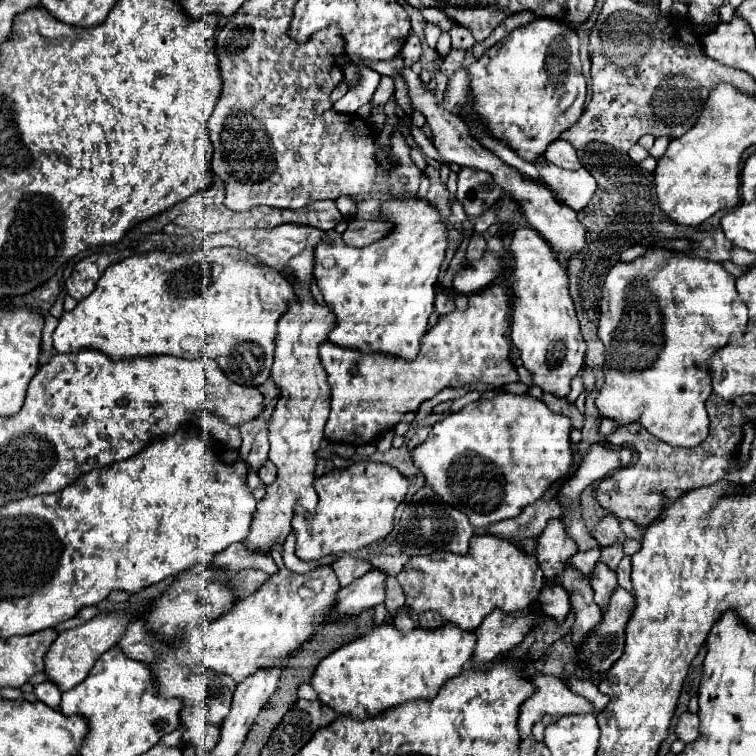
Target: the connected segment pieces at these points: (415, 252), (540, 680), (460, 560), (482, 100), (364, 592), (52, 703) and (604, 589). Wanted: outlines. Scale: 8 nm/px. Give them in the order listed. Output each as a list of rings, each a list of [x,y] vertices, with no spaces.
[[[397,198],[385,202],[383,214],[383,218],[391,220],[395,228],[389,236],[367,248],[347,246],[341,234],[334,229],[327,231],[331,244],[319,244],[315,248],[313,276],[323,298],[337,316],[337,326],[329,332],[329,342],[365,354],[373,350],[373,354],[387,354],[401,360],[413,360],[419,352],[419,342],[427,330],[427,320],[433,312],[435,282],[447,250],[447,230],[439,222],[439,212],[419,198]]]
[[[537,672],[529,676],[529,680],[535,684],[535,692],[519,710],[517,728],[521,738],[529,736],[533,724],[545,714],[587,714],[593,710],[593,706],[585,698],[573,694],[561,678]]]
[[[491,534],[473,536],[465,556],[453,552],[415,556],[409,560],[397,580],[405,590],[407,606],[415,614],[435,610],[463,630],[475,630],[495,608],[509,614],[531,606],[537,602],[543,588],[543,572],[537,558],[521,552],[521,548],[509,540]]]
[[[537,18],[525,28],[513,30],[505,40],[489,48],[479,60],[467,68],[471,80],[471,100],[479,120],[489,126],[489,134],[495,140],[505,142],[517,156],[527,162],[535,162],[537,156],[543,156],[547,146],[571,128],[585,104],[585,76],[579,62],[579,38],[573,28],[551,18]]]
[[[373,568],[361,580],[341,588],[337,594],[337,612],[333,610],[333,616],[329,616],[327,622],[339,618],[341,614],[359,614],[381,604],[385,600],[385,580],[387,574],[379,568]]]
[[[41,682],[41,684],[35,684],[33,686],[33,694],[37,696],[39,702],[47,704],[49,708],[59,708],[61,704],[61,692],[55,684],[51,682]]]
[[[597,562],[595,570],[591,572],[591,588],[593,588],[593,594],[595,594],[595,602],[601,608],[605,608],[615,586],[617,586],[615,572],[611,568],[607,568],[603,562]]]

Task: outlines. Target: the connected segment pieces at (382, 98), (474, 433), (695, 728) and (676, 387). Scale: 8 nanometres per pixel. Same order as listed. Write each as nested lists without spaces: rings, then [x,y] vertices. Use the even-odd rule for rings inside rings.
[[[385,76],[385,78],[379,80],[379,86],[377,86],[375,94],[373,94],[371,104],[373,104],[373,106],[377,106],[377,104],[385,104],[391,96],[393,96],[393,78],[387,78],[387,76]]]
[[[499,394],[491,400],[481,398],[471,402],[459,412],[445,416],[431,428],[427,440],[411,452],[411,458],[425,476],[425,486],[429,486],[441,502],[467,514],[469,524],[479,530],[519,516],[525,506],[537,502],[553,482],[567,474],[573,460],[569,432],[569,418],[551,412],[541,400],[529,394]]]
[[[691,712],[681,714],[675,732],[677,732],[677,738],[683,740],[685,744],[697,740],[697,736],[699,736],[699,718],[697,718],[697,714],[691,714]]]
[[[651,248],[643,258],[637,258],[633,262],[617,262],[611,272],[605,278],[605,286],[603,286],[603,296],[601,296],[601,318],[599,318],[599,338],[605,344],[605,382],[597,394],[595,406],[599,410],[599,414],[603,418],[611,418],[615,420],[619,426],[627,426],[631,422],[639,422],[645,430],[649,430],[653,436],[657,436],[659,440],[671,444],[671,446],[679,446],[679,448],[693,448],[697,444],[701,444],[707,436],[709,436],[709,416],[705,410],[705,402],[707,398],[713,394],[711,388],[711,372],[709,372],[709,358],[723,348],[731,334],[735,330],[745,332],[747,328],[747,308],[745,304],[739,300],[737,290],[735,290],[735,278],[723,268],[723,264],[717,262],[709,262],[709,260],[699,260],[699,258],[689,258],[681,252],[669,252],[665,248]]]

